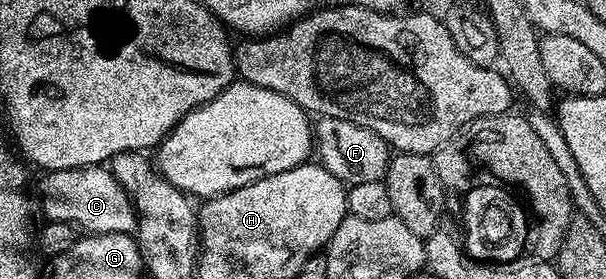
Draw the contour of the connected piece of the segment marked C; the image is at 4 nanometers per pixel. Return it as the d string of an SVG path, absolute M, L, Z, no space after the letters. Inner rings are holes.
M108 166L76 167L50 171L41 183L41 211L51 223L69 223L78 232L90 235L130 234L137 230L133 201L119 185Z

